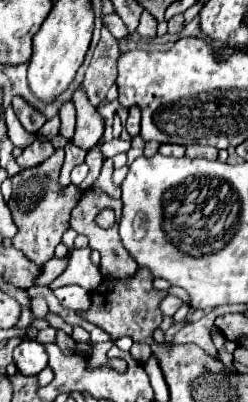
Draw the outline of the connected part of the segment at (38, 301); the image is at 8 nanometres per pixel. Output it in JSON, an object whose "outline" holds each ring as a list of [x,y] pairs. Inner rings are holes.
{"outline":[[[36,295],[34,297],[31,297],[30,307],[33,314],[37,318],[45,318],[49,313],[49,308],[43,295]]]}

